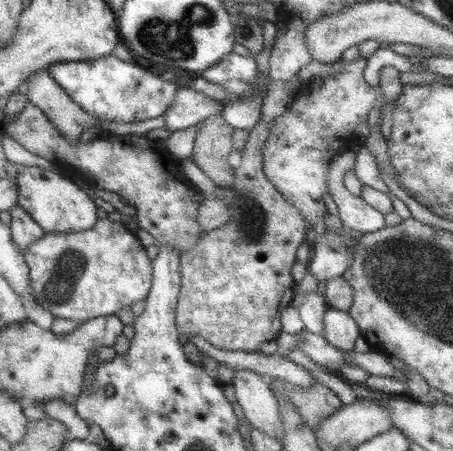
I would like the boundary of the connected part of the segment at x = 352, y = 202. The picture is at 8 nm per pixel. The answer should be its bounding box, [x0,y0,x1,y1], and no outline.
[329,142,386,234]

